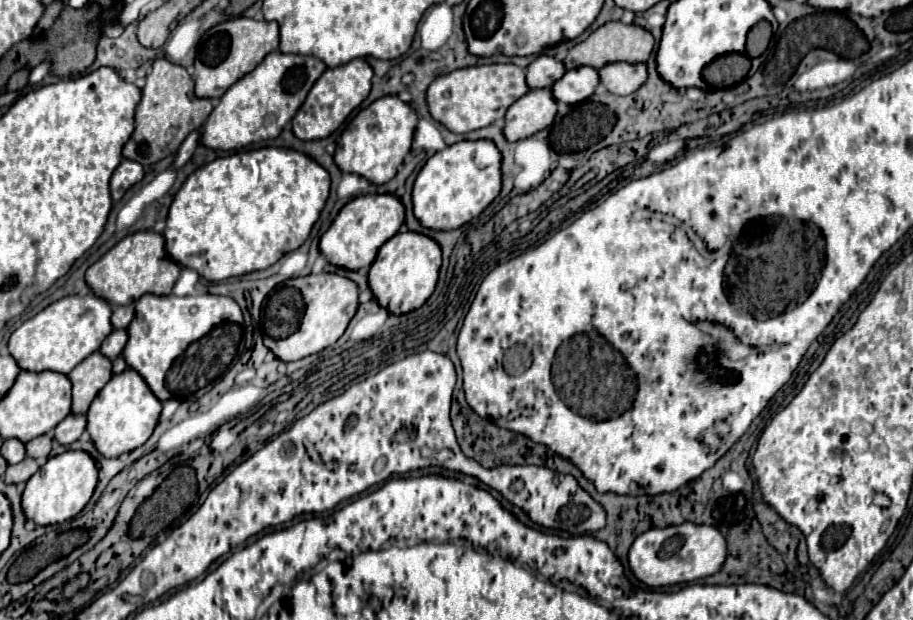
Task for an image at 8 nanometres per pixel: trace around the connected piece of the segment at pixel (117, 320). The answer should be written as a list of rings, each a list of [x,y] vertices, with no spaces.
[[[122,305],[122,307],[114,307],[114,313],[112,313],[112,325],[116,329],[126,329],[132,319],[134,319],[134,305]]]

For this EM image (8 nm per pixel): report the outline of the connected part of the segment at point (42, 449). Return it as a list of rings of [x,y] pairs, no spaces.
[[[46,433],[46,435],[40,435],[32,441],[26,443],[26,453],[28,457],[34,457],[34,459],[48,459],[50,451],[52,451],[52,433]]]

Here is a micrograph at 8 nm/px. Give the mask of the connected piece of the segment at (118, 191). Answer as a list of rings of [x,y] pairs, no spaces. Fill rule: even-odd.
[[[122,159],[122,163],[116,167],[112,179],[110,179],[110,193],[114,201],[120,201],[124,197],[124,193],[136,185],[138,181],[142,181],[144,177],[144,169],[140,163],[132,161],[132,159]]]

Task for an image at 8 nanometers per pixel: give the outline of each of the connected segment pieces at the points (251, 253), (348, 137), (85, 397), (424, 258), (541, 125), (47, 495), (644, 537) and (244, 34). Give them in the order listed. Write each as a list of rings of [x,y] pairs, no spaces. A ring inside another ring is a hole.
[[[262,147],[218,157],[190,175],[176,193],[164,229],[166,251],[208,281],[268,269],[308,239],[328,195],[330,173],[306,153]]]
[[[384,95],[376,99],[370,107],[362,109],[348,123],[338,139],[334,161],[344,173],[356,173],[376,185],[382,185],[396,175],[398,165],[410,153],[416,125],[418,113],[408,103],[404,103],[398,95]]]
[[[96,351],[74,367],[68,377],[72,381],[72,411],[86,413],[98,391],[112,379],[112,361]]]
[[[416,231],[396,233],[380,247],[378,257],[370,267],[368,283],[376,301],[384,309],[388,309],[394,315],[402,315],[422,307],[426,299],[434,293],[440,267],[442,267],[442,249],[434,239]]]
[[[532,89],[506,111],[504,135],[510,141],[526,139],[548,129],[558,115],[558,101],[550,89]]]
[[[66,451],[50,457],[26,483],[22,493],[22,511],[38,525],[54,525],[72,519],[90,501],[98,483],[98,467],[86,451]]]
[[[684,521],[680,525],[668,525],[662,529],[654,527],[638,535],[630,547],[628,561],[636,579],[640,579],[648,587],[664,587],[714,575],[724,565],[726,555],[728,545],[716,525],[698,525]]]
[[[234,17],[210,27],[202,35],[202,47],[206,51],[198,51],[198,59],[202,63],[194,63],[194,83],[198,97],[222,97],[224,91],[250,73],[268,53],[276,51],[280,45],[280,27],[276,21],[256,21],[250,17]]]

